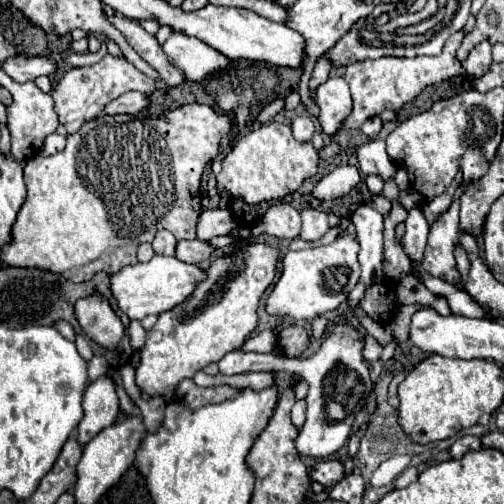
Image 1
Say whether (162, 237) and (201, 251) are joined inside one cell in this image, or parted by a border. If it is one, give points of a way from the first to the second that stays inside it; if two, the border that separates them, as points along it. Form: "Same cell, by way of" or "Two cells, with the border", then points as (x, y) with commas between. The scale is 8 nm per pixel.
Two cells, with the border (174, 257), (176, 243), (178, 241)

